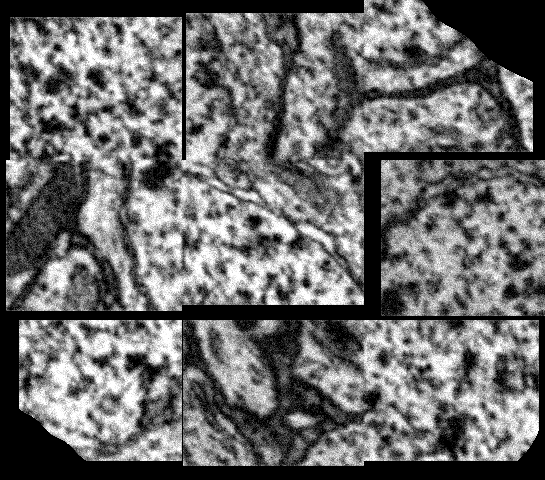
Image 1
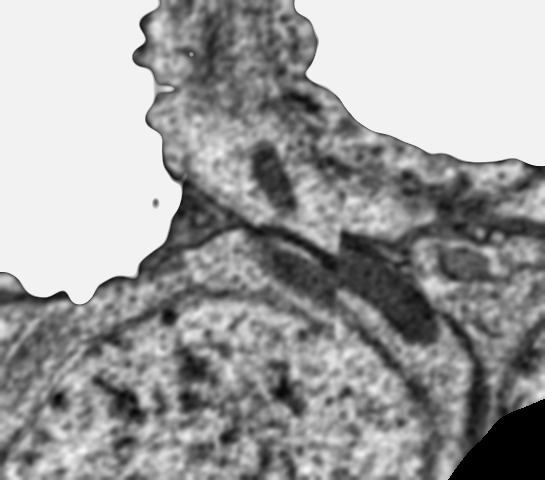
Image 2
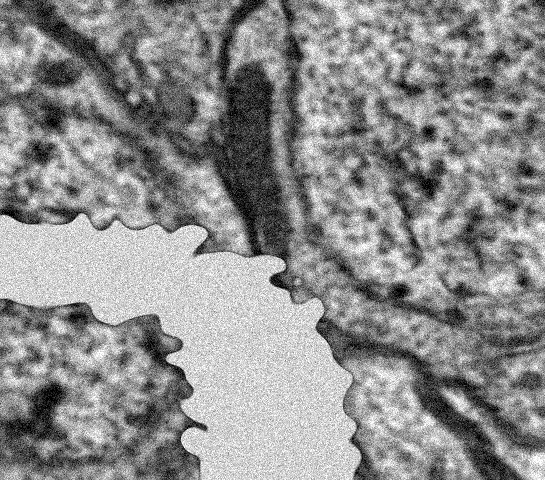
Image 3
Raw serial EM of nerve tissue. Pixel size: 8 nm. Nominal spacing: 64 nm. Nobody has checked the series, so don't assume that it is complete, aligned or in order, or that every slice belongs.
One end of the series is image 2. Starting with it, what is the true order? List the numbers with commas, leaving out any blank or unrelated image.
2, 3, 1

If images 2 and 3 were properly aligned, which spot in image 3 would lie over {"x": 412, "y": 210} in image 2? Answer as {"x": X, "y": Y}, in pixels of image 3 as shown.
{"x": 175, "y": 178}

